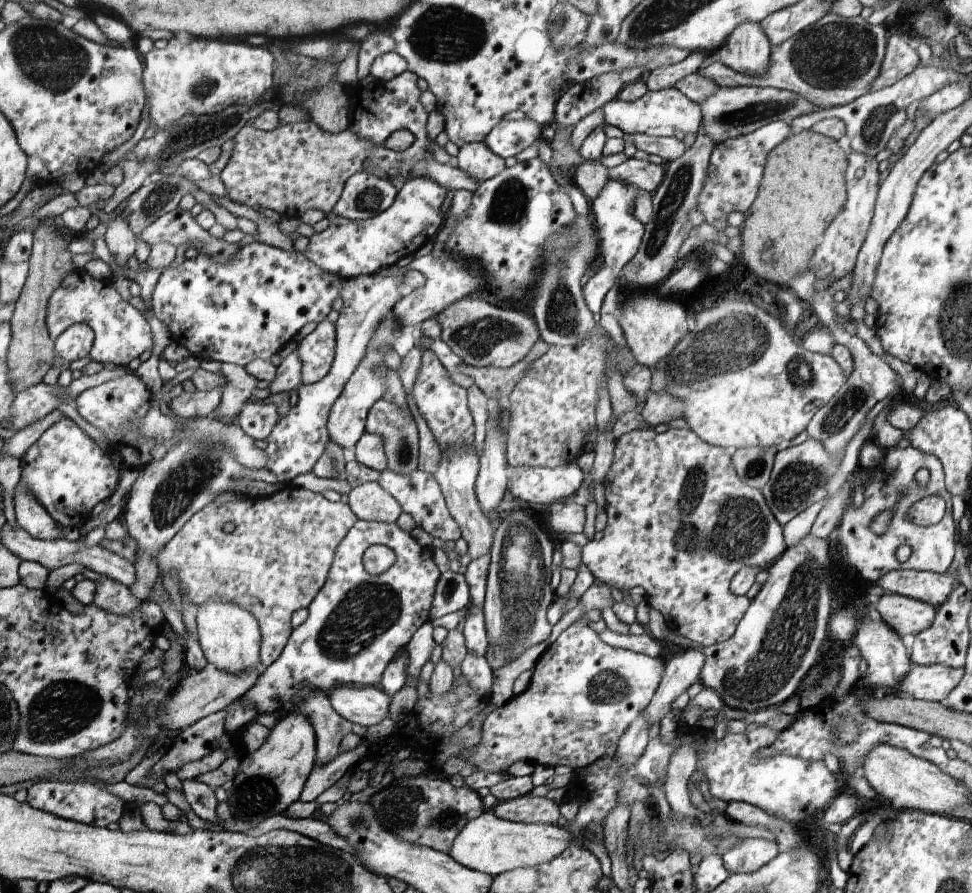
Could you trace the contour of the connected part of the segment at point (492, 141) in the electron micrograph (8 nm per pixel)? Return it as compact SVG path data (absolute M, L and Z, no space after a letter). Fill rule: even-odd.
M527 117L522 120L503 119L490 135L486 136L484 144L490 148L490 152L505 160L516 157L526 148L533 146L536 140L542 139L543 130L543 126Z

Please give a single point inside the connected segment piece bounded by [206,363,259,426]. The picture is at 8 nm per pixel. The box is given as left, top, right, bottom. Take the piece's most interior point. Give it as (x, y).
(238, 391)

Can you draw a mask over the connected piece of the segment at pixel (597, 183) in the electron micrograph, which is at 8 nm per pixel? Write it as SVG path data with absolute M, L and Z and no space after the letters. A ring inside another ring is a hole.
M598 159L585 160L574 170L571 176L571 183L584 194L588 202L598 197L598 192L606 186L608 182L608 168L602 166Z

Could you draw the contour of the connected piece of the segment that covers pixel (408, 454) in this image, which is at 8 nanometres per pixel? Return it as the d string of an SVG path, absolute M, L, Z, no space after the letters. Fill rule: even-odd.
M380 399L372 408L366 418L365 432L368 434L378 434L385 444L385 456L387 459L387 470L392 470L397 474L410 474L417 470L419 458L419 435L416 422L408 412L402 412L396 404Z

